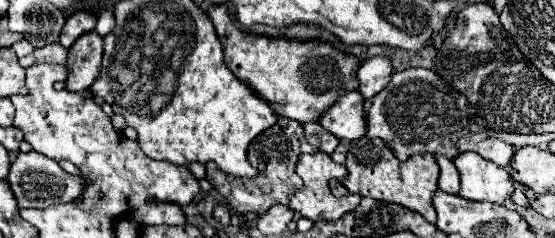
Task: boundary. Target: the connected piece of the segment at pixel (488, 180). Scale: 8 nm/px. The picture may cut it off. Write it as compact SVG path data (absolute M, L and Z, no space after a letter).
M471 151L455 157L453 163L461 175L459 195L463 195L465 199L491 201L491 203L503 205L505 199L511 197L513 181L511 181L511 175L503 167Z

